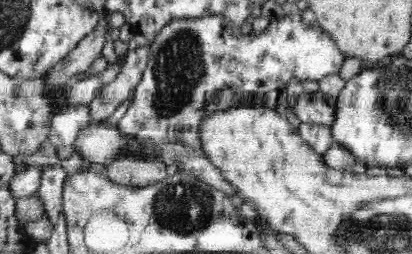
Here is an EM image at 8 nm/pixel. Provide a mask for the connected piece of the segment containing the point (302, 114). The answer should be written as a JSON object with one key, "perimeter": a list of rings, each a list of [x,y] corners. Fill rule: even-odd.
{"perimeter":[[[304,92],[304,95],[300,97],[300,101],[298,101],[298,105],[294,103],[289,110],[298,115],[300,121],[304,124],[323,125],[323,127],[331,130],[334,123],[336,123],[336,108],[318,103],[314,97],[318,97],[318,93],[310,95],[309,92]]]}

